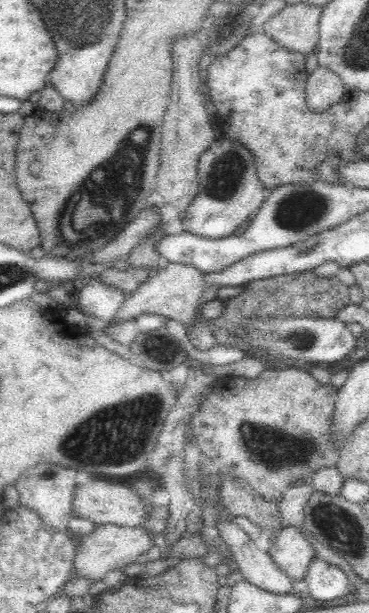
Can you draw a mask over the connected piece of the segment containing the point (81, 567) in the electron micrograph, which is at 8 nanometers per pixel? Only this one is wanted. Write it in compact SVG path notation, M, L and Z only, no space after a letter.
M112 523L94 525L90 534L79 536L80 546L76 549L72 568L78 577L90 579L93 582L102 580L108 571L129 565L138 555L152 549L155 542L155 537L152 535L153 533L147 531L144 525L136 527L119 526Z

